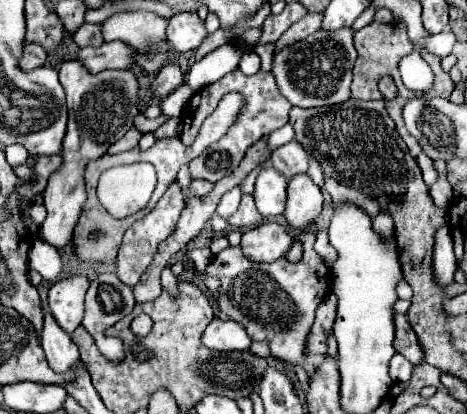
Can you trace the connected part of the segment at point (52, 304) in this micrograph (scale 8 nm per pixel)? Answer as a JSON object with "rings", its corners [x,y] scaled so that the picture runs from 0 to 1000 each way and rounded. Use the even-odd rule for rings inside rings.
{"rings":[[[180,662],[146,667],[124,676],[103,705],[103,744],[120,768],[124,787],[154,807],[180,763],[180,710],[193,681]]]}

